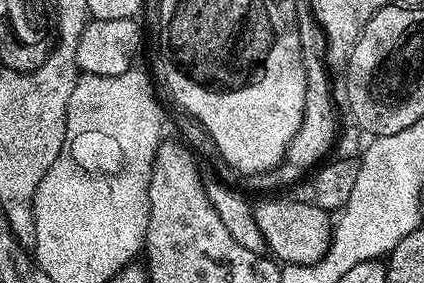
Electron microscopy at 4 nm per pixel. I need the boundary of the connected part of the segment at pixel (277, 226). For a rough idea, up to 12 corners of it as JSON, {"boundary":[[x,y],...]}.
{"boundary":[[291,197],[254,206],[266,248],[312,267],[333,240],[330,212]]}

